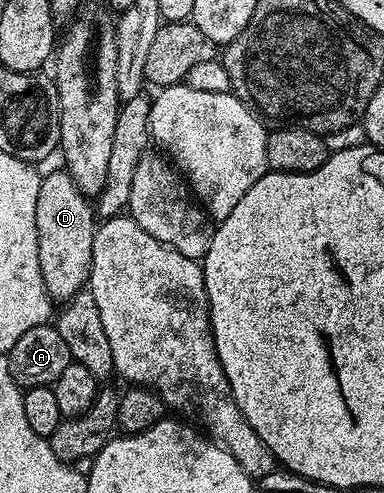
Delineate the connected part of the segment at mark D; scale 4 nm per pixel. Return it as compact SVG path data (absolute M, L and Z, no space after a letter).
M58 169L59 170L53 171L52 174L44 173L42 175L39 191L37 192L37 212L35 215L37 216L37 260L41 264L41 280L47 289L47 297L54 300L56 303L63 304L74 298L80 290L88 285L91 276L91 261L93 260L93 236L97 229L97 213L92 199L79 191L77 184L71 179L71 175L67 173L66 169Z

